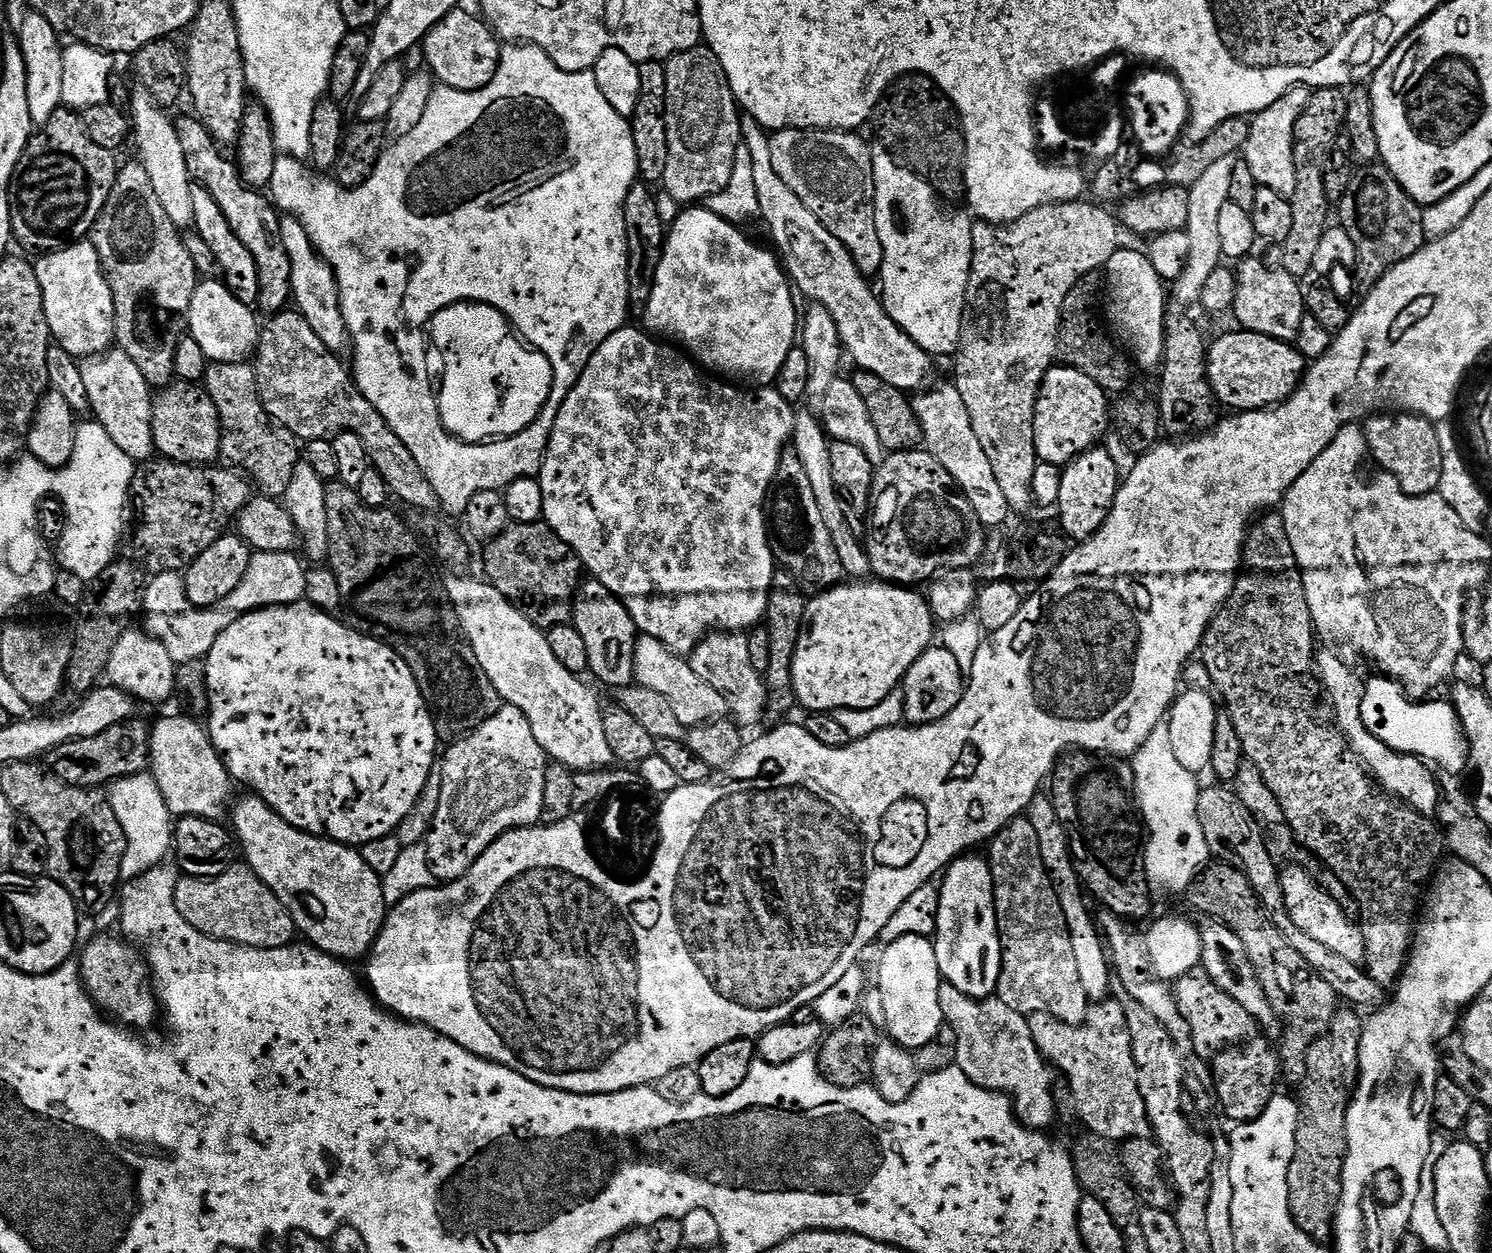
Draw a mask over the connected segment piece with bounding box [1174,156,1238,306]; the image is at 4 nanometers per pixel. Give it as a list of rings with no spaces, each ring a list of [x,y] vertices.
[[[1236,156],[1222,158],[1212,163],[1209,168],[1188,189],[1190,194],[1190,211],[1186,220],[1186,231],[1190,238],[1190,254],[1182,274],[1174,281],[1176,288],[1176,300],[1180,304],[1199,305],[1200,295],[1210,279],[1210,274],[1221,267],[1222,264],[1222,242],[1218,239],[1218,218],[1222,206],[1230,200],[1230,181],[1234,175],[1234,166],[1238,163]]]

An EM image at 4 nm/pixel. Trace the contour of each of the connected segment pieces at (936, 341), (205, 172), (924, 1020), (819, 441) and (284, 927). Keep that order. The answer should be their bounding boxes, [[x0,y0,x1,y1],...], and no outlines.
[[874,154,973,358],[174,114,292,314],[880,936,946,1050],[790,412,872,578],[174,862,298,948]]

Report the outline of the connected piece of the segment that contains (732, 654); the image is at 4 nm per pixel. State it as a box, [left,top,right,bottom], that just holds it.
[690,631,767,726]

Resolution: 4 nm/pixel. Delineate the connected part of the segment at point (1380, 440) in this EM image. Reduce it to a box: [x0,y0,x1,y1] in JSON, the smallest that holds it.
[1362,414,1442,496]

